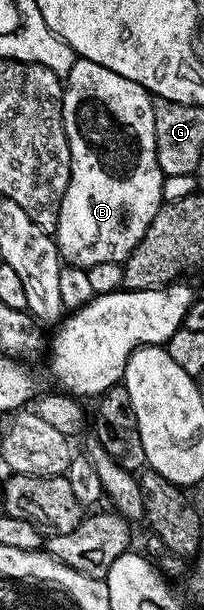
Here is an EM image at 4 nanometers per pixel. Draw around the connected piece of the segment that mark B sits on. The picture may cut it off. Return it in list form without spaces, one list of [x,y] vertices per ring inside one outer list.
[[[77,58],[63,84],[62,117],[72,168],[54,232],[60,258],[65,264],[85,269],[102,262],[123,264],[138,241],[142,241],[164,203],[162,185],[165,176],[158,165],[156,152],[154,99],[146,88],[138,85],[138,81],[130,81],[130,77],[122,77],[122,73],[114,73],[114,69],[106,69],[106,65],[98,65],[89,59]]]

